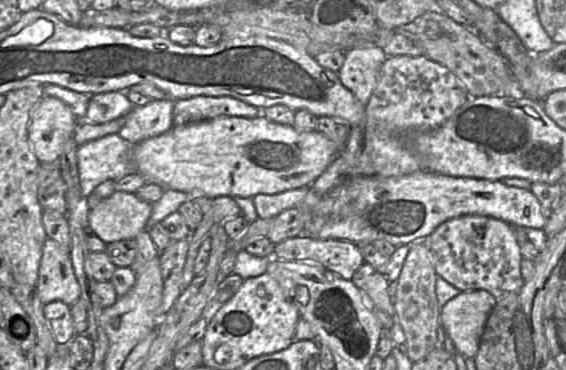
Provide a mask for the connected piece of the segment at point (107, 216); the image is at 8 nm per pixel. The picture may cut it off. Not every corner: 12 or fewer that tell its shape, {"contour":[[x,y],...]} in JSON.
{"contour":[[115,191],[90,210],[106,244],[135,239],[152,204]]}

